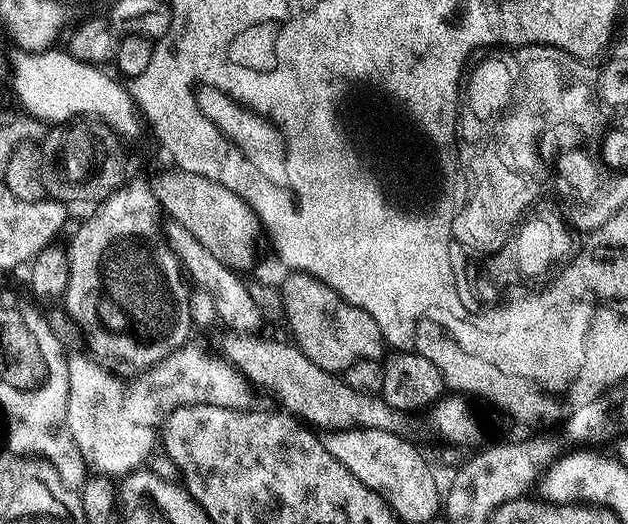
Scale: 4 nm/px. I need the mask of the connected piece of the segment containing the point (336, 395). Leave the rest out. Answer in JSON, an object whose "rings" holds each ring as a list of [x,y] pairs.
{"rings":[[[245,337],[231,354],[232,362],[241,370],[254,388],[266,387],[288,414],[298,418],[310,428],[327,431],[362,431],[383,429],[383,433],[395,433],[395,437],[406,438],[406,412],[387,405],[380,395],[359,393],[347,385],[344,378],[334,372],[324,371],[311,361],[295,345],[267,343],[255,337]]]}

